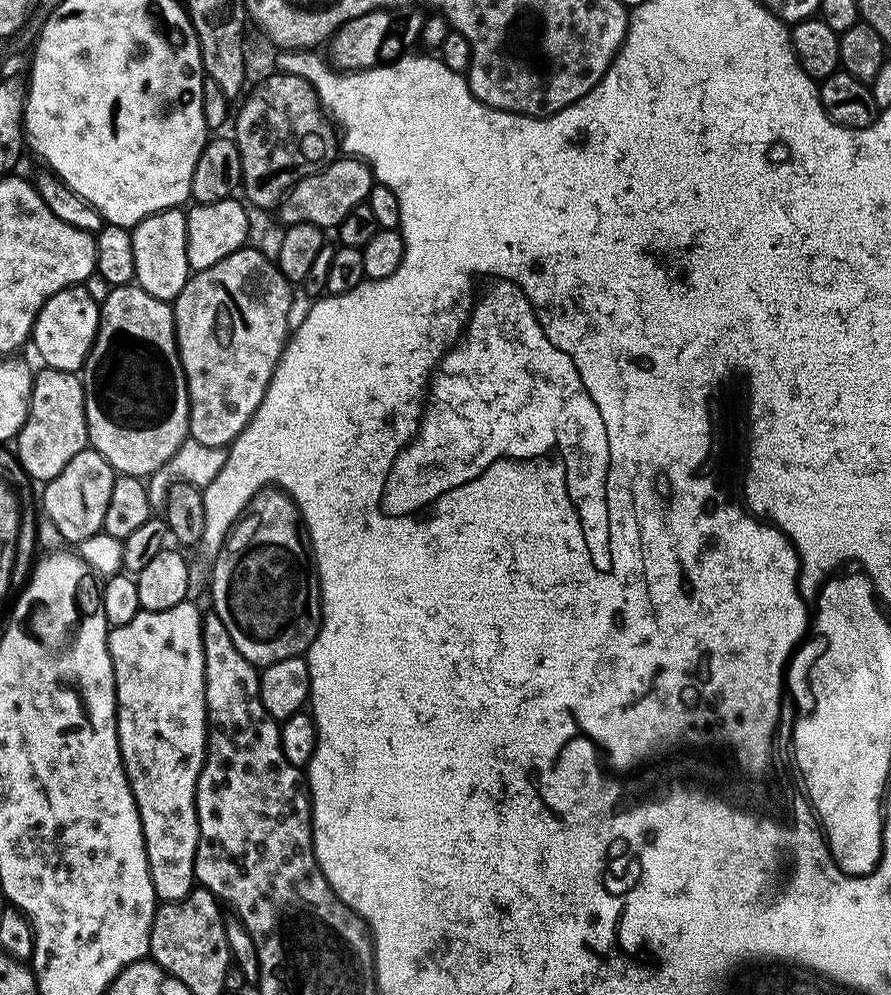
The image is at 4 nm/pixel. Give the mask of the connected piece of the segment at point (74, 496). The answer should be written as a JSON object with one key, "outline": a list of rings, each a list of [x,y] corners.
{"outline":[[[89,446],[78,454],[74,454],[74,458],[70,458],[70,462],[66,462],[66,470],[62,470],[62,474],[58,474],[53,480],[49,480],[43,485],[43,515],[45,512],[52,519],[52,524],[60,531],[62,539],[79,542],[96,535],[97,532],[103,529],[104,519],[106,518],[106,502],[110,502],[113,479],[114,469],[108,465],[106,458],[102,458],[102,454],[98,454],[95,448]]]}

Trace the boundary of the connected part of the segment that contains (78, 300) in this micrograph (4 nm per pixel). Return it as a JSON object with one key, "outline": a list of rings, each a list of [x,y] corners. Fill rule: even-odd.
{"outline":[[[73,286],[58,290],[42,306],[32,327],[30,340],[33,345],[36,343],[36,352],[47,367],[79,373],[99,328],[100,304],[87,293],[84,286]]]}

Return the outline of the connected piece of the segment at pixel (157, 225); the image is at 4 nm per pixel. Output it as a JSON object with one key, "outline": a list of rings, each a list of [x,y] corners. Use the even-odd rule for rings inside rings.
{"outline":[[[167,208],[141,220],[131,229],[134,242],[135,283],[159,300],[175,301],[186,286],[190,269],[186,258],[186,215],[180,208]]]}

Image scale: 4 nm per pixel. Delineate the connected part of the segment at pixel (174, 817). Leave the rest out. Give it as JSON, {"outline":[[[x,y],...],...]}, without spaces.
{"outline":[[[191,599],[170,606],[170,610],[140,611],[130,622],[112,628],[108,634],[108,653],[112,659],[112,673],[116,683],[116,733],[120,739],[120,759],[124,762],[124,773],[128,775],[128,785],[134,794],[136,809],[140,815],[140,825],[144,831],[144,845],[148,855],[148,869],[157,901],[181,900],[192,891],[196,875],[196,847],[200,841],[200,823],[196,817],[196,783],[204,765],[206,737],[208,735],[208,707],[204,705],[204,651],[202,650],[202,612],[192,605]]]}

